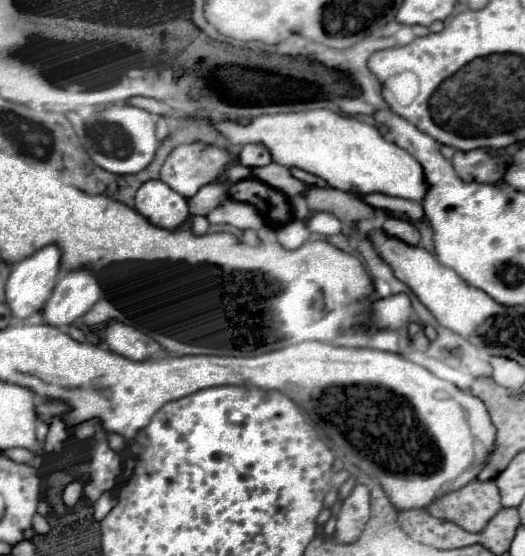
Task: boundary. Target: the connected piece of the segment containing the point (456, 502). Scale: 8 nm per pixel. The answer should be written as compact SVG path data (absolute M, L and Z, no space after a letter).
M472 480L470 484L432 502L432 512L436 518L456 522L468 532L484 530L484 526L494 514L498 514L500 508L500 492L494 480Z

